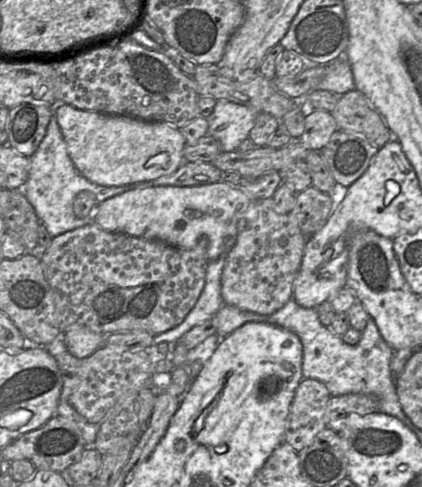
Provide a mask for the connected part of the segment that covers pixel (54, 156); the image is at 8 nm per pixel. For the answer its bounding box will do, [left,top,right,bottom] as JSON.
[22,113,147,238]

